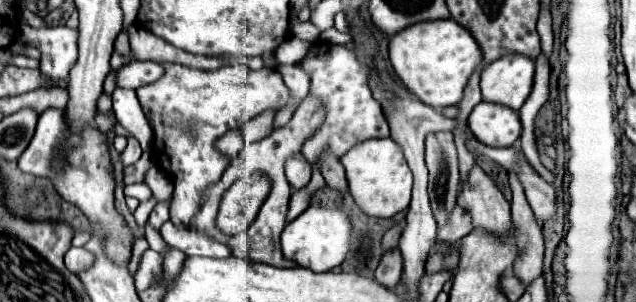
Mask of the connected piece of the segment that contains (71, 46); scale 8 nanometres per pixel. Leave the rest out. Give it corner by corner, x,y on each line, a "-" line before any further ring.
21,24
19,40
31,42
41,50
41,76
49,80
47,88
53,88
55,82
69,78
69,70
77,60
77,30
67,26
37,30
29,24

